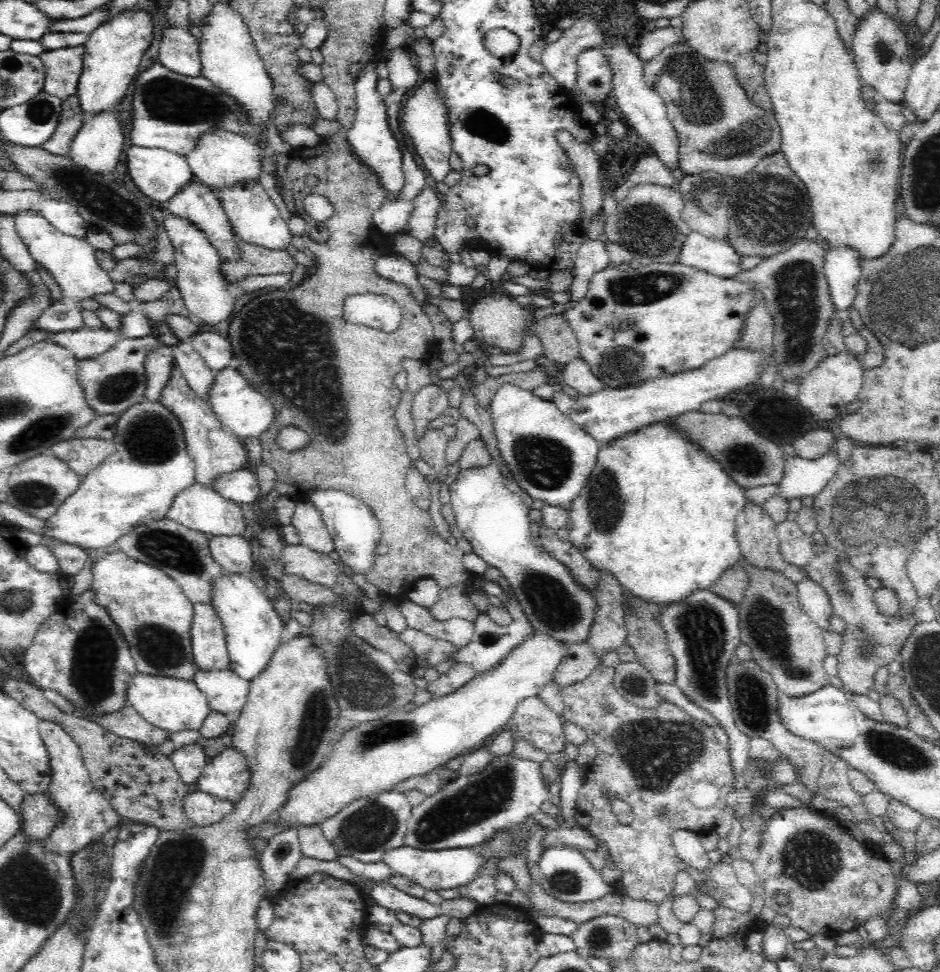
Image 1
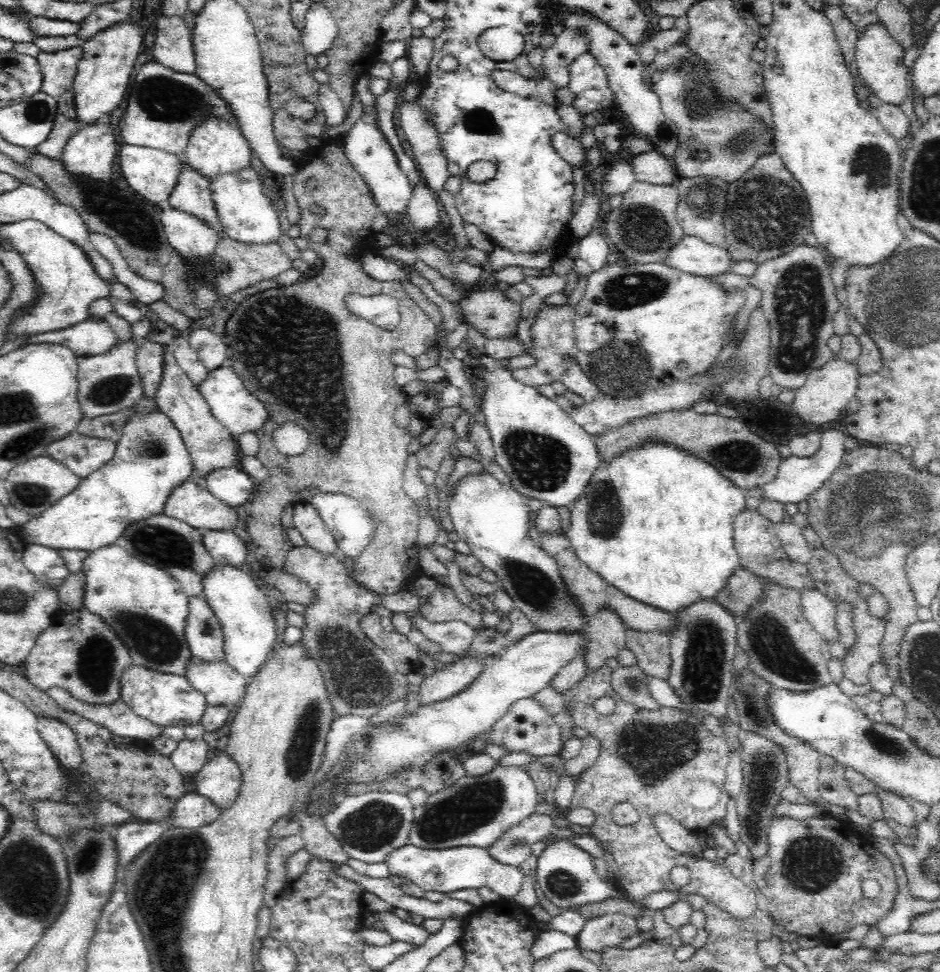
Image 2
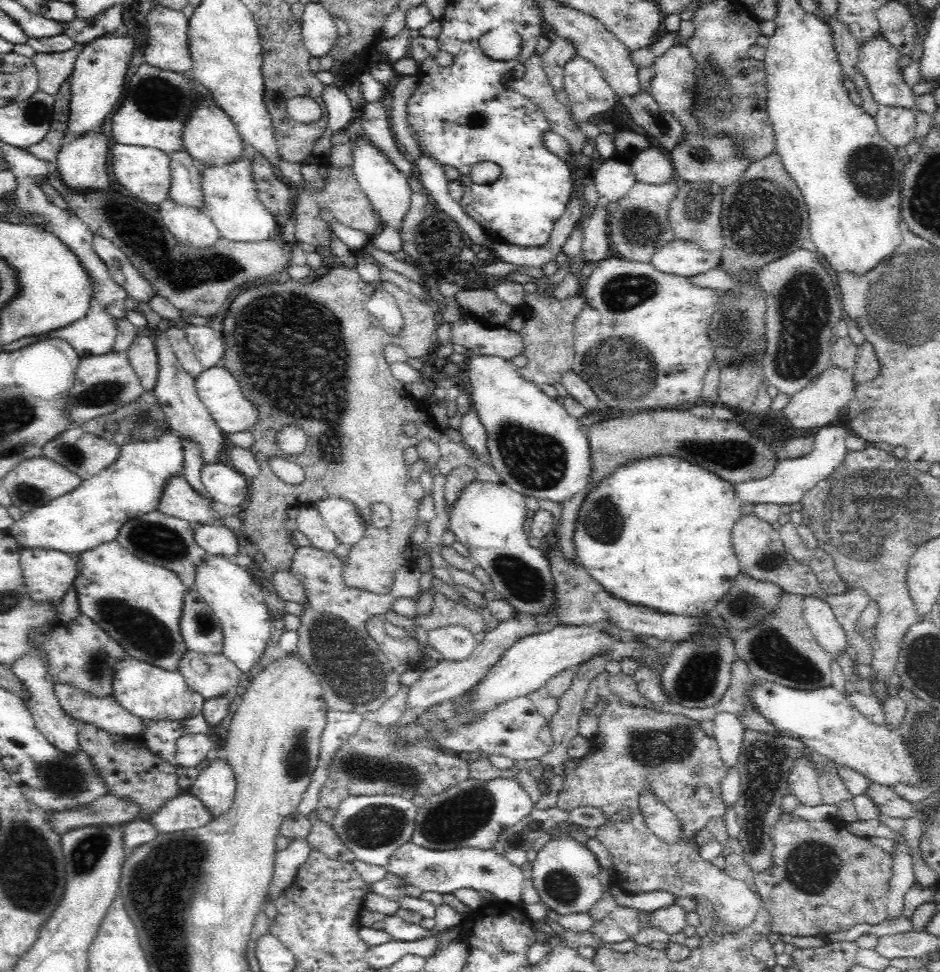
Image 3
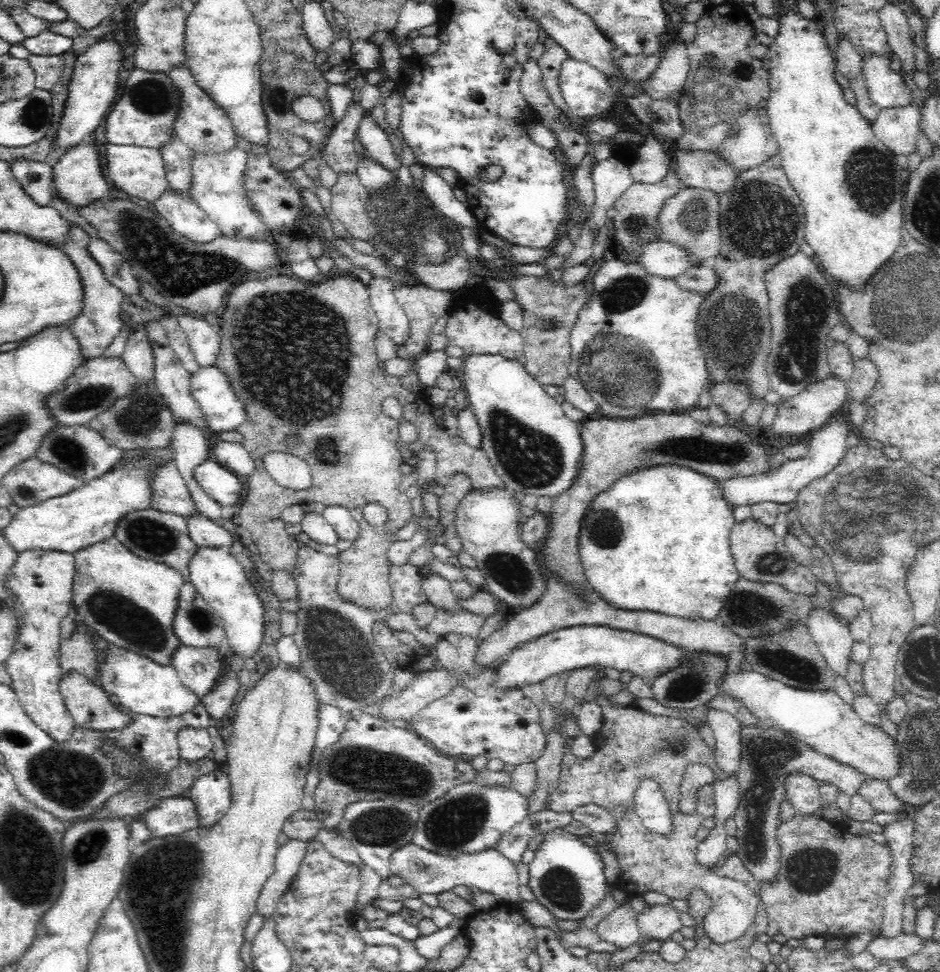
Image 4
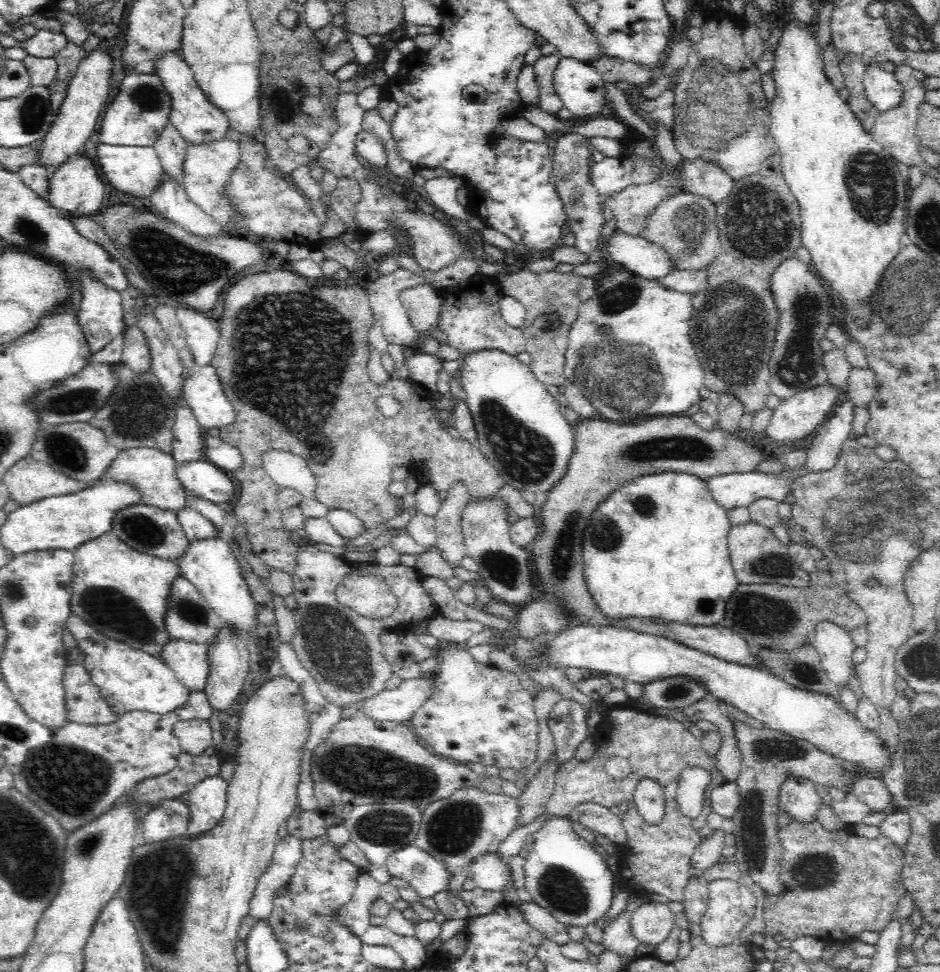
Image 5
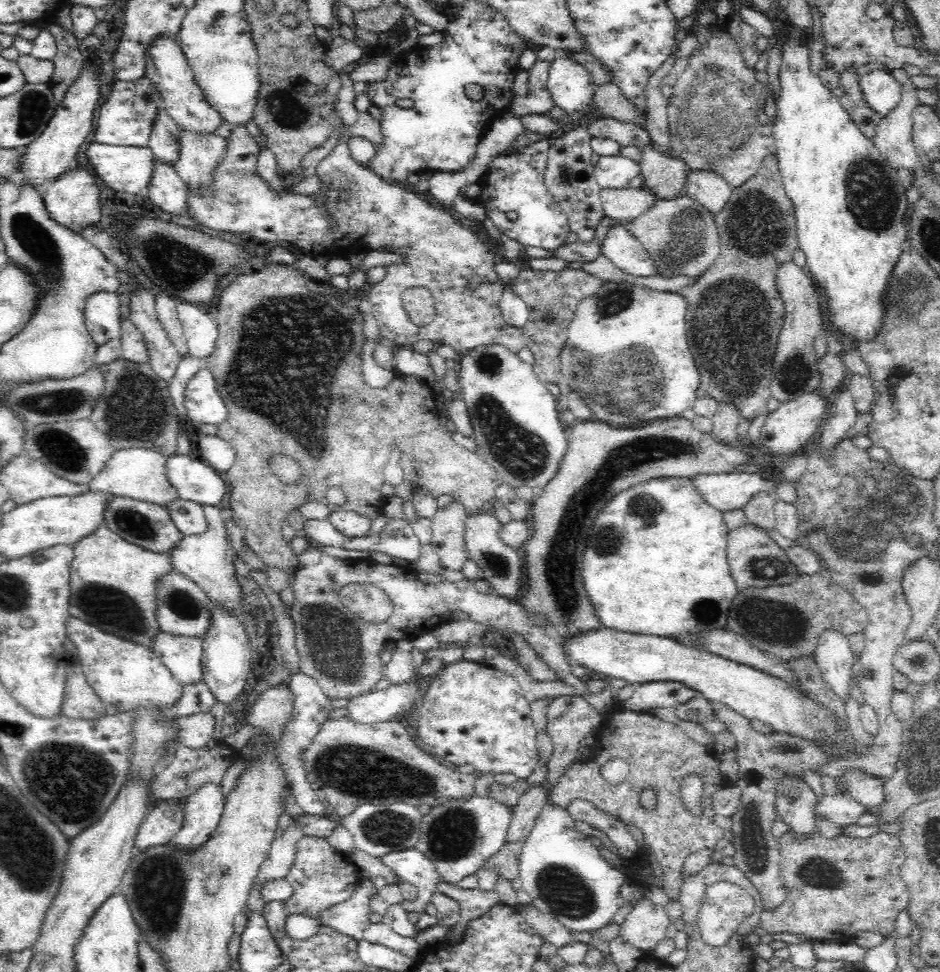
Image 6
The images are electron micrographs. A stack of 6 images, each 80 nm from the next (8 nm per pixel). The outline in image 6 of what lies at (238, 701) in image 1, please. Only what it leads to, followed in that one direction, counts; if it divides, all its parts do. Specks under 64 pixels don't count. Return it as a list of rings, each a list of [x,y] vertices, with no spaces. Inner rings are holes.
[[[157,632],[151,638],[151,649],[182,685],[203,680],[201,656],[202,639],[184,635]]]

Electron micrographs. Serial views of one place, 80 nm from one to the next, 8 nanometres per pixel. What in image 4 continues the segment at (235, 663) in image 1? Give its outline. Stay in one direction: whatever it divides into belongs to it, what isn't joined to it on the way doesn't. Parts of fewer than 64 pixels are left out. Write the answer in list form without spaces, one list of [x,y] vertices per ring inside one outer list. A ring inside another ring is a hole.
[[[199,546],[188,561],[187,573],[189,581],[197,588],[200,596],[224,621],[227,646],[242,658],[253,655],[262,638],[263,602],[248,582],[239,560],[230,553],[228,547]]]

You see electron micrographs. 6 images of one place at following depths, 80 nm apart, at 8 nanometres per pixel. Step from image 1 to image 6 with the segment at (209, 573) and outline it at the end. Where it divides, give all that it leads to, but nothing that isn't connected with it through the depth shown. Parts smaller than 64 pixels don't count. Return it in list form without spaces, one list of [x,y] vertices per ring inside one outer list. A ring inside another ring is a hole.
[[[116,495],[108,498],[104,503],[103,524],[108,526],[111,532],[132,544],[151,551],[168,553],[183,538],[172,522],[168,511],[162,505]]]

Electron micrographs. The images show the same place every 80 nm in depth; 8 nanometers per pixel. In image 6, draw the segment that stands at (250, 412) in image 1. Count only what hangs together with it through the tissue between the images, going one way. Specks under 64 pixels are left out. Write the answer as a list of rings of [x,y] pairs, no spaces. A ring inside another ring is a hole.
[[[202,366],[192,377],[184,388],[186,415],[200,425],[217,425],[226,418],[228,411],[218,395],[214,375]]]

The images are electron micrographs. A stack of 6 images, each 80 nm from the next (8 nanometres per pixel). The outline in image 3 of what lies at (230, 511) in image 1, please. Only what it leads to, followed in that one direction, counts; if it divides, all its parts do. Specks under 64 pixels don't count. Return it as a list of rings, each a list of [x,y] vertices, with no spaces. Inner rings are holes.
[[[180,474],[170,475],[162,495],[159,496],[157,509],[165,515],[183,518],[191,524],[220,523],[222,516],[207,500],[197,496],[196,491]]]

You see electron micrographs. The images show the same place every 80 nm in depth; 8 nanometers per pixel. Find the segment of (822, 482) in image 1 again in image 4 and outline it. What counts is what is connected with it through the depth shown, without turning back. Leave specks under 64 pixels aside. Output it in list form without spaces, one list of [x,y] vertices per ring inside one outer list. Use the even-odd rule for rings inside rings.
[[[846,416],[836,418],[834,422],[828,422],[819,428],[808,443],[807,455],[800,460],[788,460],[776,468],[770,468],[762,474],[748,476],[731,476],[730,478],[715,481],[721,499],[728,506],[739,507],[753,505],[762,501],[770,501],[776,504],[791,503],[797,497],[798,491],[815,478],[828,474],[847,451],[847,438],[852,429],[846,422]]]

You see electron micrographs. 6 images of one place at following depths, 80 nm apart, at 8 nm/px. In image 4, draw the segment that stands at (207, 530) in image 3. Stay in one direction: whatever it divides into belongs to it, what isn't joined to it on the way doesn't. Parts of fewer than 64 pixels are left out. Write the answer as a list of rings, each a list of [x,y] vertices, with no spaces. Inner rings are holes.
[[[194,513],[185,516],[188,535],[196,546],[224,546],[230,548],[233,538],[218,522]]]

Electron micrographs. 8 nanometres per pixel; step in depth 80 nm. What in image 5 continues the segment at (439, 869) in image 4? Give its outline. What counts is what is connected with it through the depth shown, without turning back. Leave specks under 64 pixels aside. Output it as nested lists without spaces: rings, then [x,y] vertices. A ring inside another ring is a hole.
[[[414,843],[389,854],[386,860],[390,877],[406,881],[422,900],[432,898],[448,887],[448,873],[440,862]],[[498,853],[484,854],[471,867],[468,878],[472,879],[478,888],[486,890],[504,890],[513,881],[511,869]]]

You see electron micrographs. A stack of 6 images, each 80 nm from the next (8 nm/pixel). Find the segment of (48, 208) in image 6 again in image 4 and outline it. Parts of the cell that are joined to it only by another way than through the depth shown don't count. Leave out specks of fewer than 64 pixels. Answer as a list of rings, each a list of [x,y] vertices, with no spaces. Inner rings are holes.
[[[91,139],[64,152],[53,166],[53,193],[62,204],[74,208],[86,208],[106,197],[108,185],[100,169],[98,149]]]

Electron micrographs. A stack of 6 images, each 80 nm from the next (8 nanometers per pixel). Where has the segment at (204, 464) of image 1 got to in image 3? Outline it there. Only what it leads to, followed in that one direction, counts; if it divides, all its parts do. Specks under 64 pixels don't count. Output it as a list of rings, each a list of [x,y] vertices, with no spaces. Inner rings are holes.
[[[156,332],[152,339],[157,354],[158,377],[154,391],[158,401],[162,403],[162,409],[166,413],[166,420],[170,428],[179,436],[186,437],[186,439],[190,437],[200,443],[204,464],[211,462],[220,463],[224,450],[222,446],[226,446],[227,442],[225,433],[216,426],[204,404],[196,395],[194,377],[188,374],[188,371],[185,371],[180,361],[177,360],[177,356],[174,354],[167,336],[162,334],[162,332]]]

